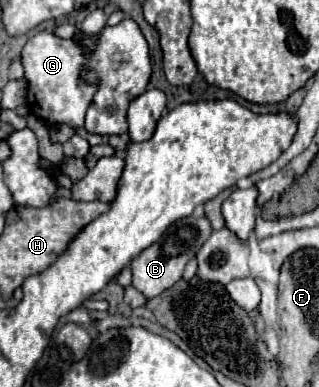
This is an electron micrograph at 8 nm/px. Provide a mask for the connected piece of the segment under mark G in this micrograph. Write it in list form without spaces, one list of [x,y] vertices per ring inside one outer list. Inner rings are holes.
[[[39,32],[25,44],[21,62],[25,66],[25,80],[29,82],[31,112],[47,124],[83,126],[85,110],[93,98],[93,88],[81,80],[81,64],[85,64],[81,48],[77,48],[73,40],[61,40],[51,32]]]

